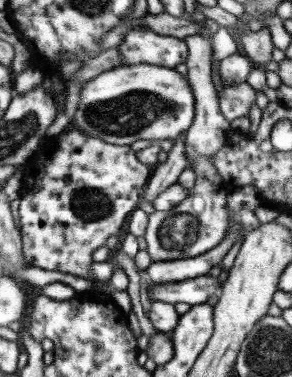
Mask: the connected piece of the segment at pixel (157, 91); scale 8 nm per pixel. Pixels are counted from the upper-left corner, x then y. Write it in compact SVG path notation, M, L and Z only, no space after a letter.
M149 64L137 66L117 66L87 81L81 89L81 101L72 123L72 128L92 138L118 146L129 145L139 140L161 142L175 141L181 133L189 131L195 116L195 99L188 78L181 76L173 68Z

